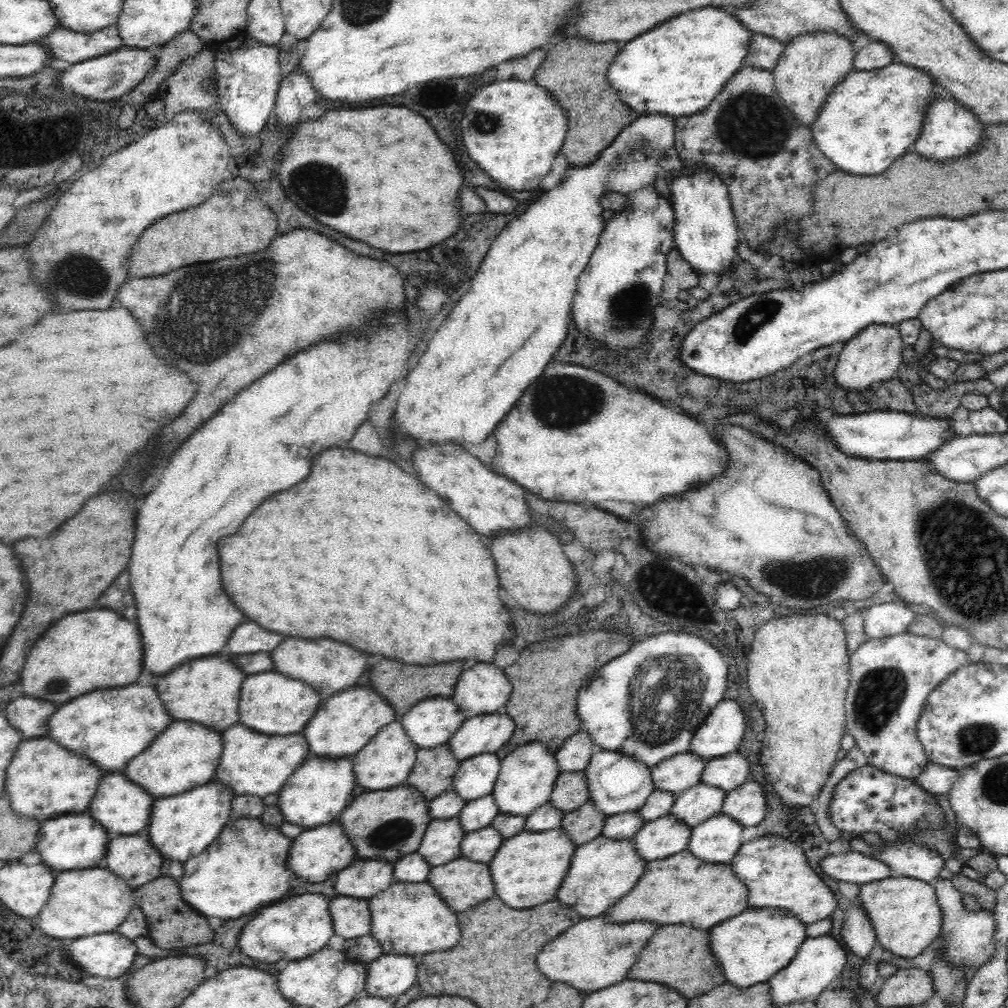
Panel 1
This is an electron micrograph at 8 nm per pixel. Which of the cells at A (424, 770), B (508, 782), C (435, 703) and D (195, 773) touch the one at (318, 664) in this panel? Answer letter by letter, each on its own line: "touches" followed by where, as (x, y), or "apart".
A: apart
B: apart
C: apart
D: apart

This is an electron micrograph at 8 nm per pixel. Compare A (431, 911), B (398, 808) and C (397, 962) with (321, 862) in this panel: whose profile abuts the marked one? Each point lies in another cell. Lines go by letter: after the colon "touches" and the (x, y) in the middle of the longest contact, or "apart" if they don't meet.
A: apart
B: touches (347, 838)
C: apart

